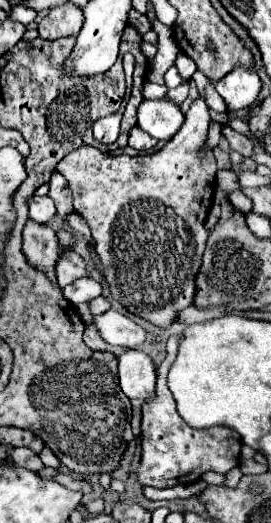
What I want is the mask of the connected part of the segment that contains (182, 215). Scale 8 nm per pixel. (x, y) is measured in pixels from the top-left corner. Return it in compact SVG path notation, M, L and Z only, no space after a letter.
M198 96L190 110L184 116L184 124L174 134L166 146L148 156L112 156L108 152L100 152L94 146L80 146L60 160L58 172L66 176L72 186L74 210L86 220L94 238L94 250L100 256L104 280L114 296L128 312L156 324L170 326L176 322L176 314L188 306L192 306L196 284L194 278L202 264L202 252L208 238L204 222L208 218L214 188L216 188L216 160L212 152L204 152L202 146L208 136L210 124L210 108L202 96Z

